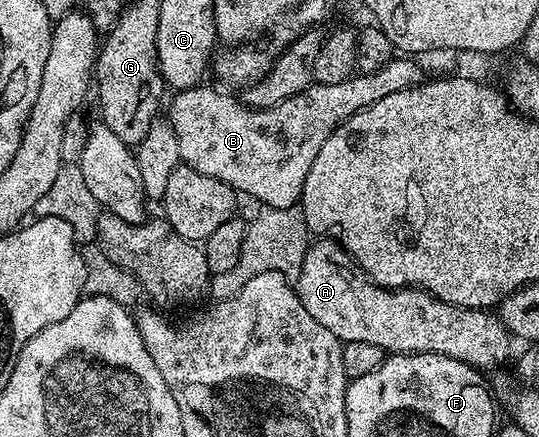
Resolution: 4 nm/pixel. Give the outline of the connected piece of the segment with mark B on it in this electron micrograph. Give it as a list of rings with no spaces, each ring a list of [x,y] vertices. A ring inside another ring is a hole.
[[[396,58],[373,74],[352,74],[345,82],[312,83],[301,94],[268,108],[250,108],[215,88],[184,88],[171,100],[169,123],[177,134],[180,161],[203,176],[225,182],[236,193],[256,196],[268,208],[294,208],[302,201],[305,177],[325,138],[355,112],[425,80],[415,58]]]

